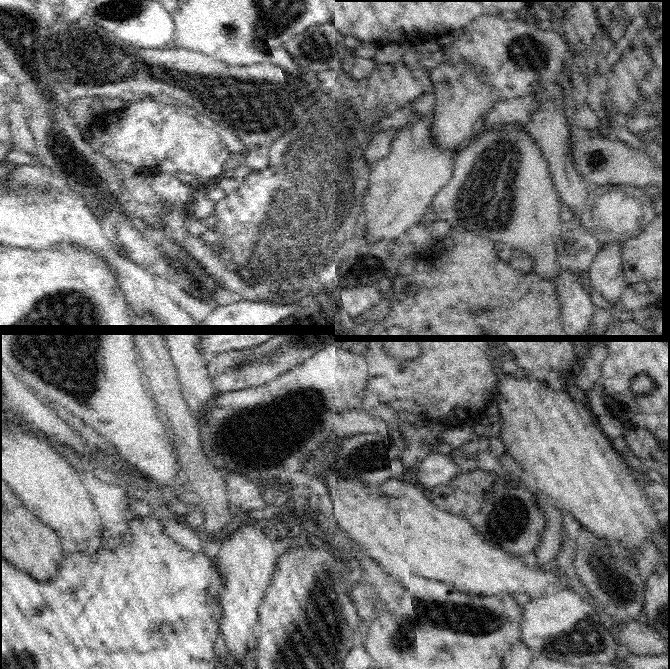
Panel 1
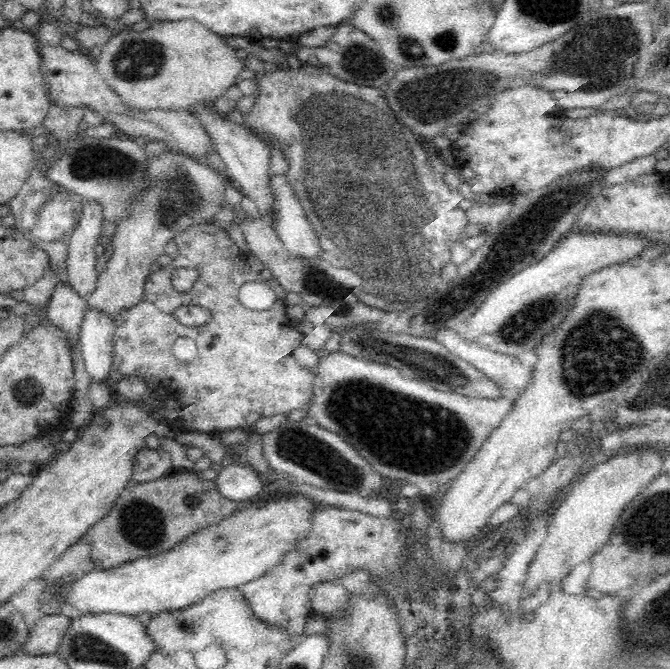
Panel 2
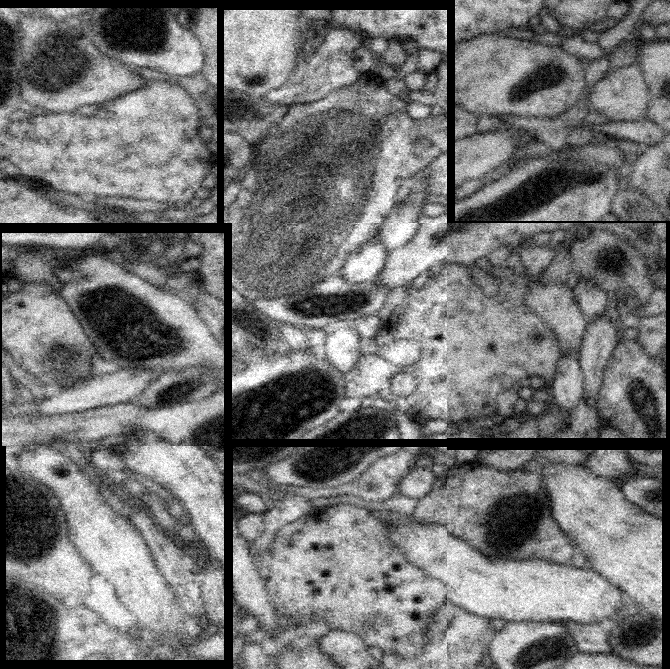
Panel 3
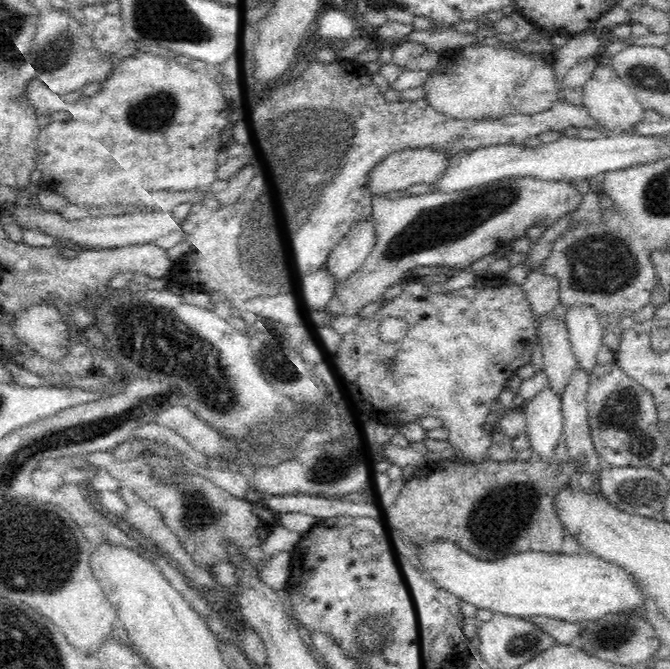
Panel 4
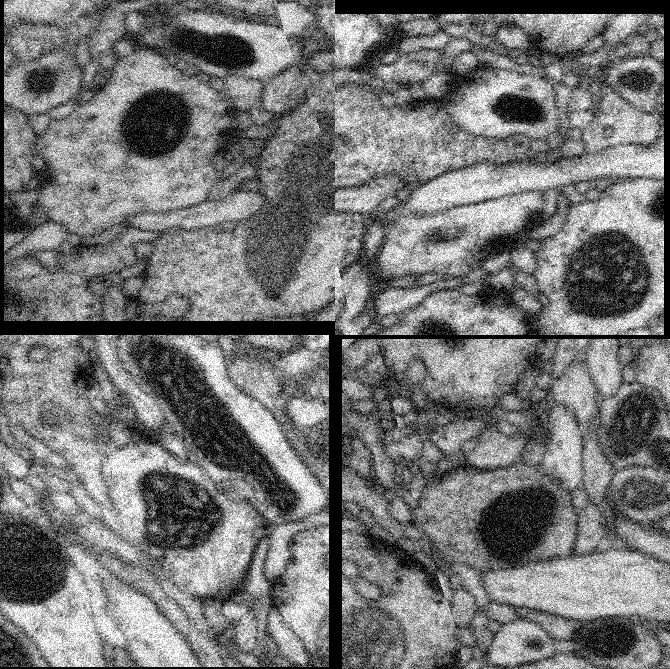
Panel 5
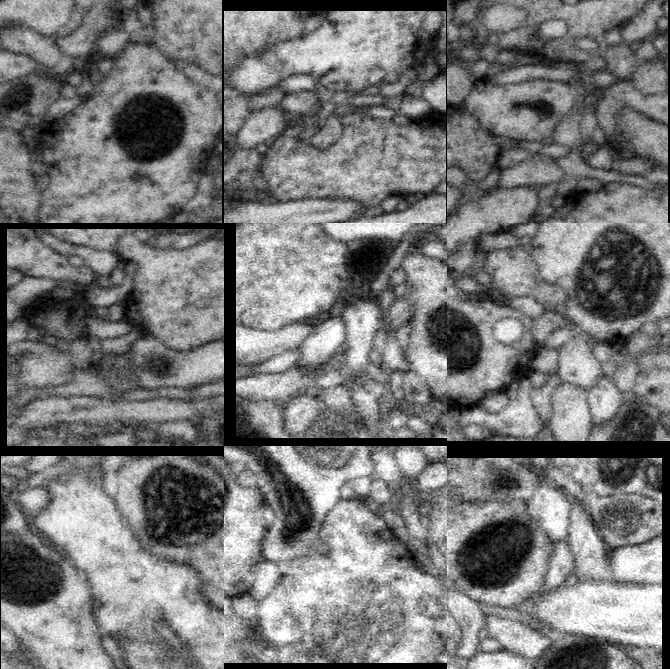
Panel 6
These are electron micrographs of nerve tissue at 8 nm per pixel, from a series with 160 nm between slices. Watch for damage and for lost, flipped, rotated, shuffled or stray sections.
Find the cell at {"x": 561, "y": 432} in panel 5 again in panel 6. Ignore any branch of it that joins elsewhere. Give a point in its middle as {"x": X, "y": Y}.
{"x": 553, "y": 509}

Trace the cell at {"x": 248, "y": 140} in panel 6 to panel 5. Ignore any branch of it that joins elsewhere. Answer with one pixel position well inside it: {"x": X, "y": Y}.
{"x": 283, "y": 93}

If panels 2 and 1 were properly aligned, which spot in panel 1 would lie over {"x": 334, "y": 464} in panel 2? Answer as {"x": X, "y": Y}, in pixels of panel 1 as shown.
{"x": 331, "y": 466}

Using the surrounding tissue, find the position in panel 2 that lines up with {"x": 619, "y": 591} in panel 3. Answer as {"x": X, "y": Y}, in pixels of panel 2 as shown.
{"x": 33, "y": 593}

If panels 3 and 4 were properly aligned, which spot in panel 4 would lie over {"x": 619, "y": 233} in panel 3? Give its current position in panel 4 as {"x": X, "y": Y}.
{"x": 613, "y": 234}

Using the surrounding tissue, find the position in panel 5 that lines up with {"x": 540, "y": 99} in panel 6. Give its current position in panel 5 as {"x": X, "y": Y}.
{"x": 532, "y": 101}

